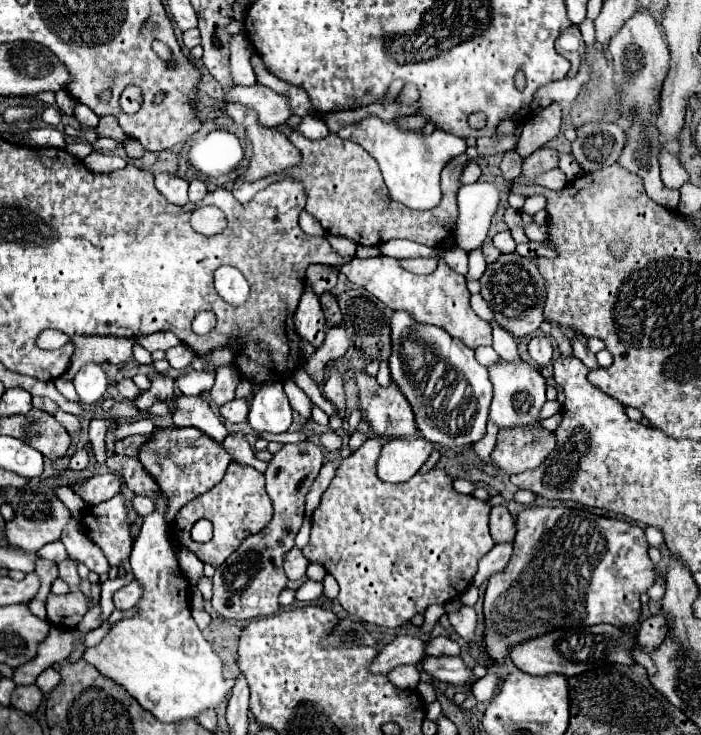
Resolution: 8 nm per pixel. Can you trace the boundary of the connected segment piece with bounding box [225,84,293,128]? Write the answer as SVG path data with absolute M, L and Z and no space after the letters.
M255 84L255 86L235 86L229 90L229 94L225 94L225 102L239 102L247 108L257 110L259 122L265 126L281 126L285 124L291 116L293 110L289 106L289 98L283 94L273 92L267 86Z

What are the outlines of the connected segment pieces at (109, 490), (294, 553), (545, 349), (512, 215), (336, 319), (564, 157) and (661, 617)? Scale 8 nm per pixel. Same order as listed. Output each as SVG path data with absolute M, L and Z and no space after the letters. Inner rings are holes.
M99 474L99 476L87 478L83 484L69 482L67 486L75 494L79 494L89 506L95 506L95 504L101 504L101 502L113 498L121 488L121 480L115 474Z
M291 548L285 554L285 558L283 558L283 570L285 570L285 576L289 580L303 578L307 566L309 566L309 562L305 560L305 556L301 556L301 550L299 548Z
M535 336L529 342L529 356L537 366L545 366L553 356L553 342L547 336Z
M509 207L504 214L504 221L511 232L515 242L529 242L529 238L523 234L521 211Z
M323 292L321 298L319 298L319 302L321 302L321 308L323 308L323 314L327 318L329 328L341 324L341 310L339 310L339 304L337 304L335 296L331 292Z
M559 154L559 168L567 176L567 180L575 180L581 174L581 166L575 162L571 154Z
M659 610L655 616L641 622L639 644L645 648L657 648L665 640L667 632L669 632L669 626L665 618L665 610Z

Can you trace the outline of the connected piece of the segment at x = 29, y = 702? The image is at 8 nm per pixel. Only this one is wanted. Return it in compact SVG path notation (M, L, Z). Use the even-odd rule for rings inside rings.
M31 684L31 686L15 686L13 690L13 696L11 696L11 706L25 712L25 714L31 714L39 708L43 700L43 692Z

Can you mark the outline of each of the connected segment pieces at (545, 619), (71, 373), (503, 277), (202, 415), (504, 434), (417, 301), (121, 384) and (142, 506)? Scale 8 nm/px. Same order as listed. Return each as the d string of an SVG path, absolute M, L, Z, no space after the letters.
M531 506L521 510L517 516L517 534L513 544L515 554L507 568L493 574L485 590L483 648L487 660L503 664L513 646L559 628L581 628L601 622L633 626L639 622L639 596L655 582L655 564L647 556L645 532L639 526L617 518L597 516L581 508Z
M73 336L73 356L71 356L71 364L67 368L67 374L63 374L63 380L73 382L75 374L79 372L79 368L87 362L109 362L109 364L123 364L133 356L133 338L113 338L113 336Z
M501 254L493 264L487 266L481 276L481 296L493 308L499 326L509 330L513 336L529 336L543 322L545 306L545 278L541 276L537 262L519 254Z
M179 394L173 400L173 422L177 427L196 427L217 442L223 442L227 436L227 428L221 420L211 412L209 402L203 396L185 396Z
M539 424L505 428L497 434L497 446L491 452L491 462L507 474L519 474L537 468L553 448L555 434Z
M393 258L391 260L353 260L341 266L341 272L353 284L363 286L367 292L371 292L389 308L393 310L405 308L407 312L413 312L413 318L417 322L437 324L445 328L453 338L461 338L473 350L479 346L491 346L491 326L473 312L469 304L471 294L465 286L465 278L453 272L443 260L439 262L437 270L429 276L411 274Z
M121 378L121 380L115 384L115 388L117 388L117 390L121 392L121 396L123 396L123 398L127 398L129 402L131 402L139 392L141 392L141 390L133 384L133 380L131 380L131 378Z
M133 496L133 500L131 500L131 506L135 508L135 512L139 514L139 516L147 516L149 512L153 512L153 500L151 498L147 498L147 496Z

